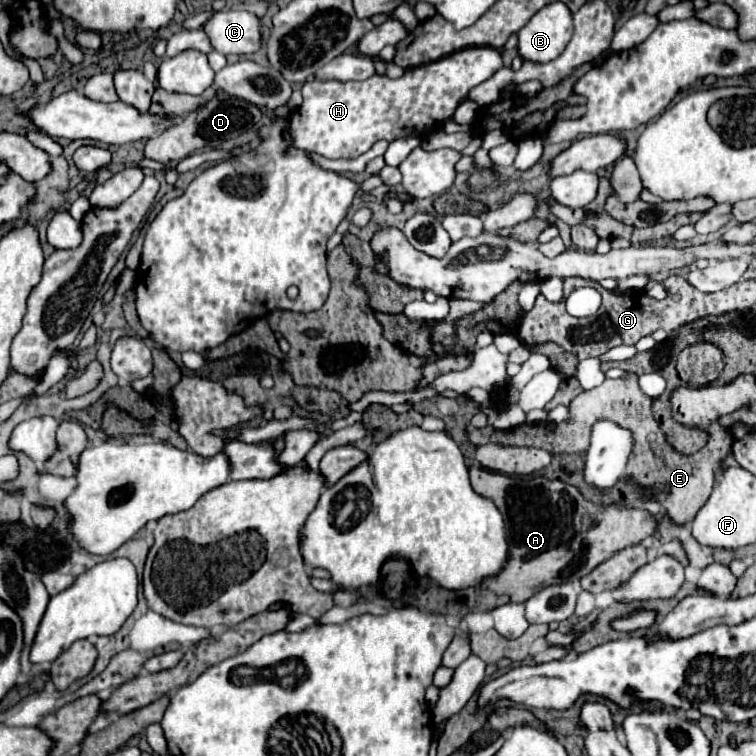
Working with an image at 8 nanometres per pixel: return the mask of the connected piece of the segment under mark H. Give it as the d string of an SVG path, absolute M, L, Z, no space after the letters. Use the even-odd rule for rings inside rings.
M480 46L464 48L438 62L410 68L398 80L374 74L364 82L306 82L302 86L304 102L288 118L292 144L296 148L316 148L316 154L324 158L358 158L380 138L424 136L434 130L434 124L454 114L470 88L486 82L500 68L500 52Z

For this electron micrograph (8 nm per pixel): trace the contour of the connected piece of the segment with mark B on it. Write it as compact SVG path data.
M552 2L518 32L518 56L524 62L552 62L572 38L572 14L566 4Z

